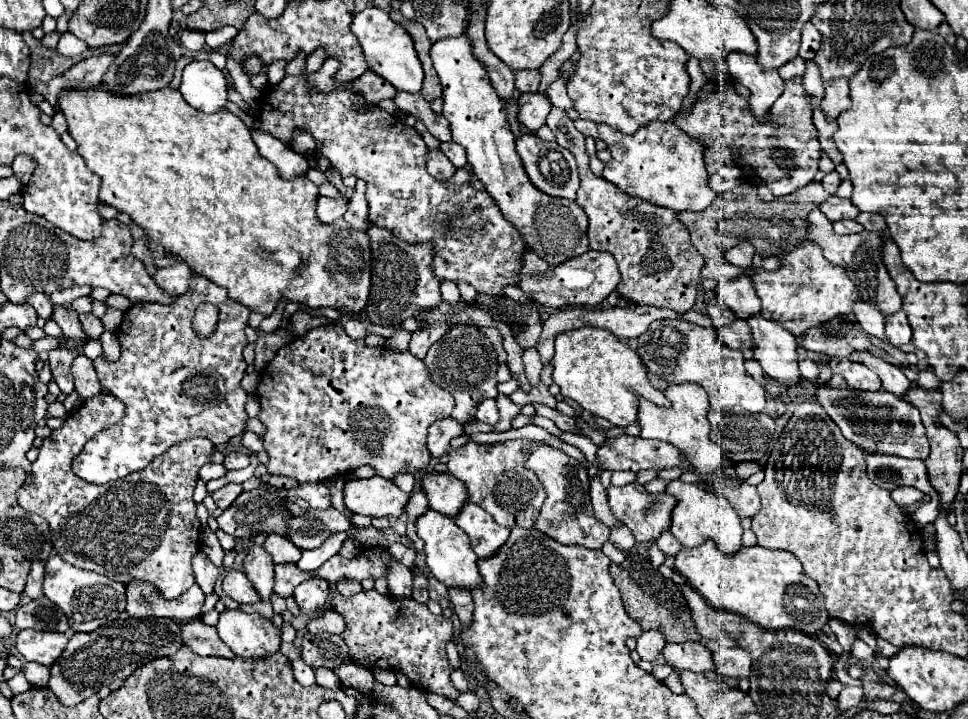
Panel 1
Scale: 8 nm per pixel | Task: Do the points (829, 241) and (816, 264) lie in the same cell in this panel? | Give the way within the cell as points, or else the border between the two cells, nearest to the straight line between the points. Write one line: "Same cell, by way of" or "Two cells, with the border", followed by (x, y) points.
Two cells, with the border (808, 240), (818, 244), (823, 249), (824, 257), (827, 260), (845, 268), (846, 275), (857, 285), (857, 290), (860, 292), (862, 300)

